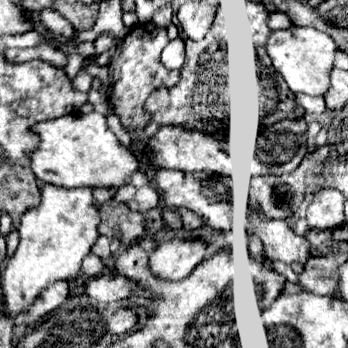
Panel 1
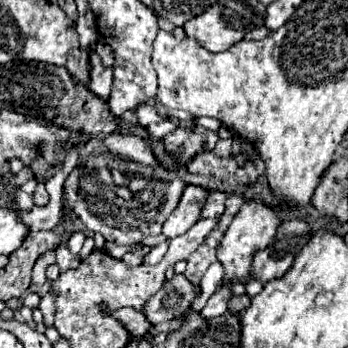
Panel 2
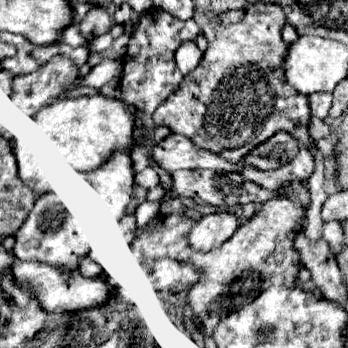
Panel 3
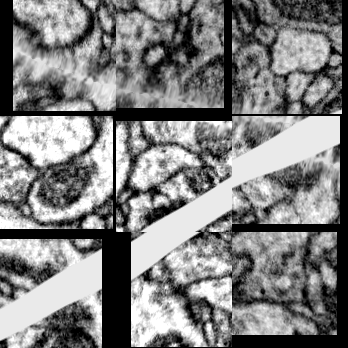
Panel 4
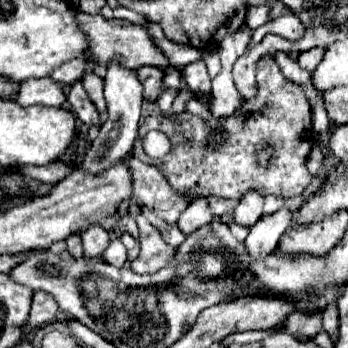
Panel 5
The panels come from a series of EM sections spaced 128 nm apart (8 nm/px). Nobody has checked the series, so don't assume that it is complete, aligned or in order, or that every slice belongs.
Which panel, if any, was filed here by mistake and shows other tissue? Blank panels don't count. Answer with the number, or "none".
2

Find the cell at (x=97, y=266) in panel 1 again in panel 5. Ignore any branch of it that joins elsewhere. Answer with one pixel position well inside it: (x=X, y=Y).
(x=96, y=239)

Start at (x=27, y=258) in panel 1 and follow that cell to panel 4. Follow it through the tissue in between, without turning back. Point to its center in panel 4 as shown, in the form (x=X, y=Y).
(x=65, y=193)

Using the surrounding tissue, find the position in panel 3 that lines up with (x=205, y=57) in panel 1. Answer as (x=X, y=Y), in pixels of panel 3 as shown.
(x=224, y=64)

